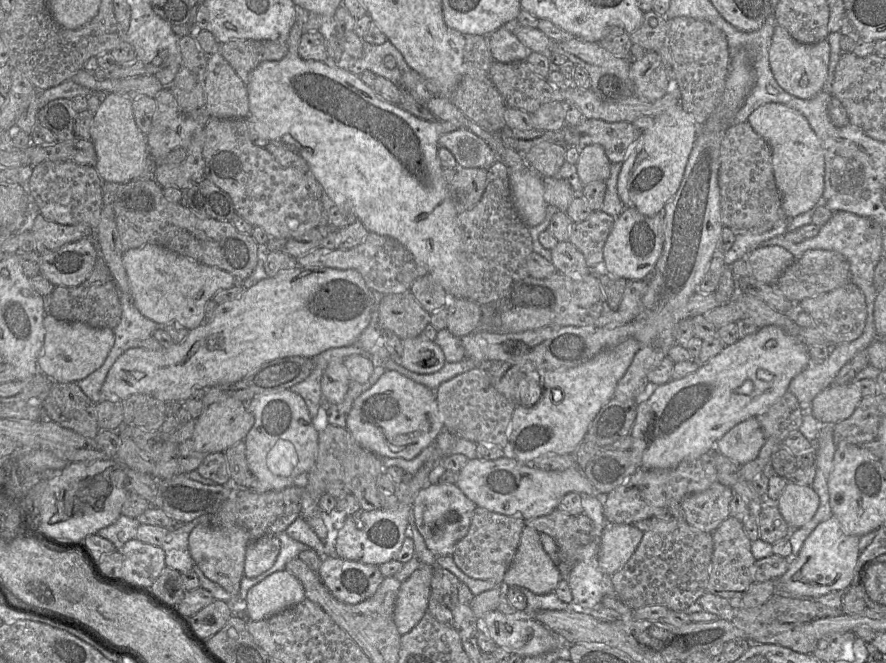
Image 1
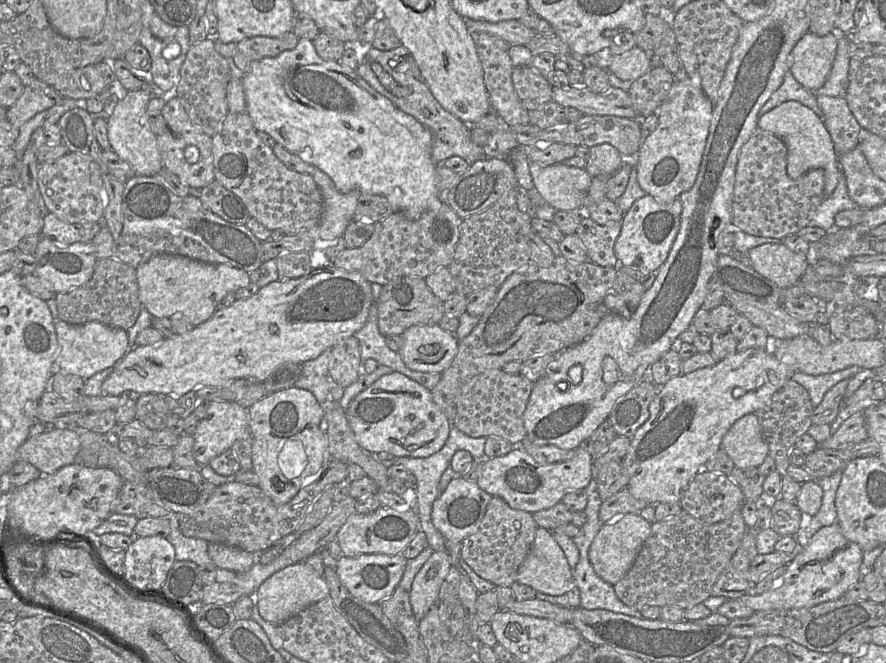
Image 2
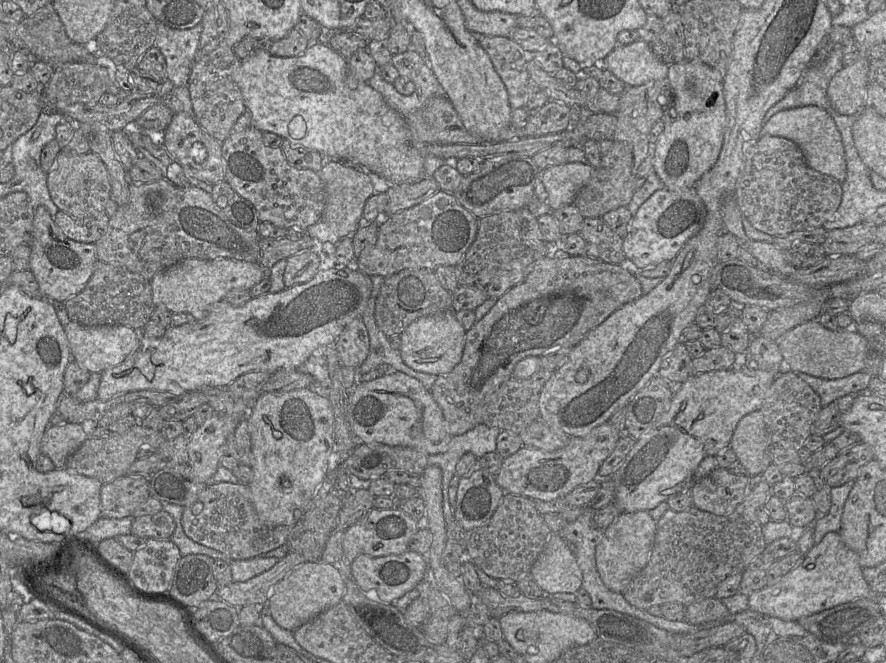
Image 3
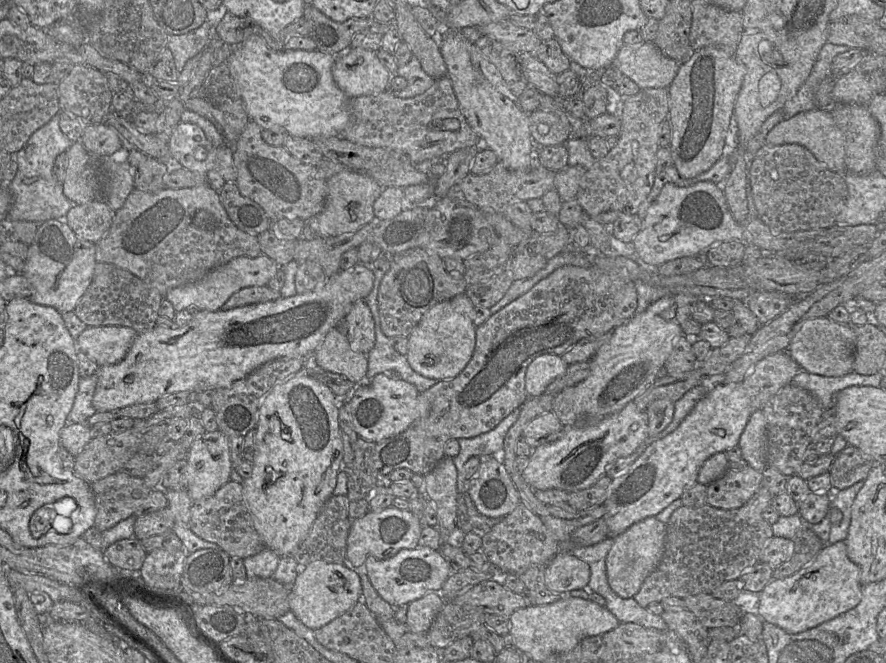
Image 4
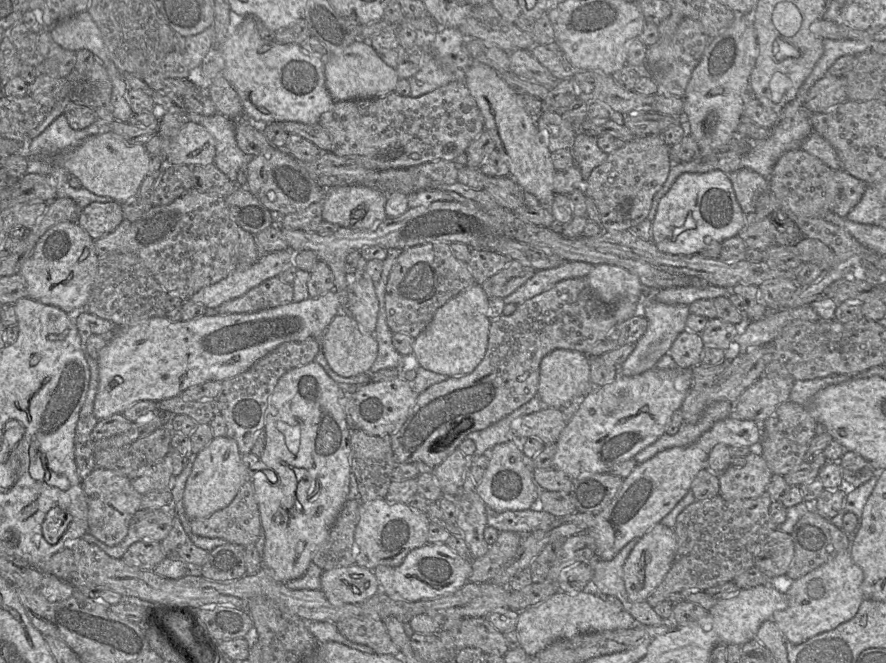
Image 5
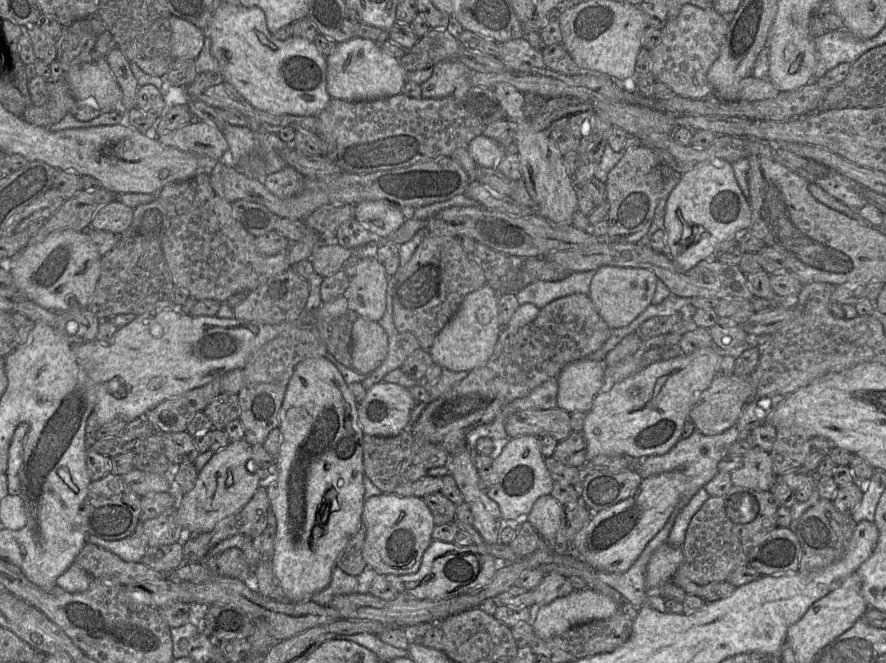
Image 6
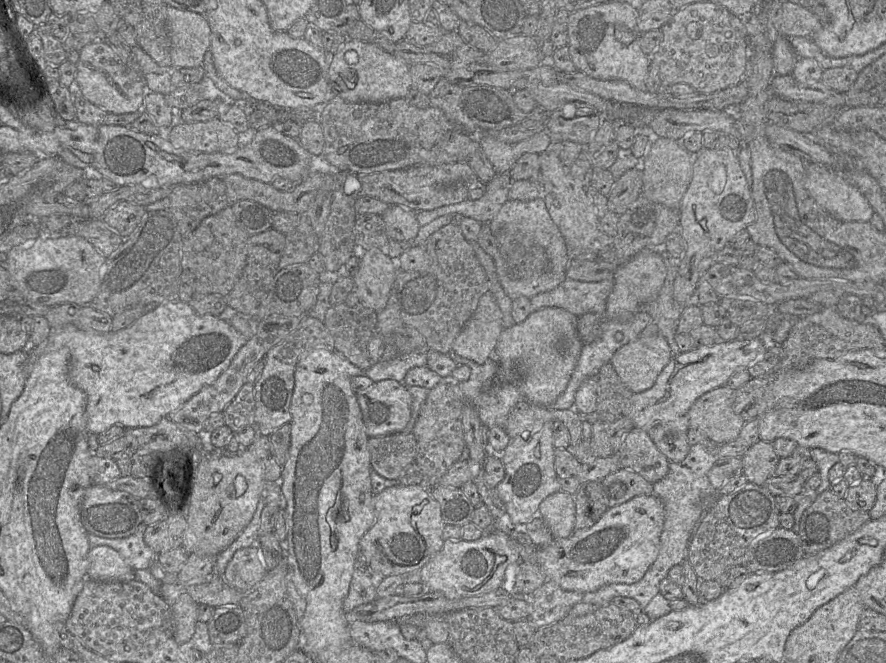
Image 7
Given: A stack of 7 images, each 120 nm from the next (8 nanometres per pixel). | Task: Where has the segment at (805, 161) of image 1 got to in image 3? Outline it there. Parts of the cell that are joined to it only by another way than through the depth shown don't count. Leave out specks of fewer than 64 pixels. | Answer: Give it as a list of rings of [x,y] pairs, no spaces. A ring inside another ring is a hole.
[[[800,106],[774,114],[762,127],[762,135],[779,136],[796,143],[807,165],[835,178],[841,184],[846,179],[846,161],[842,138],[831,115],[817,106]]]

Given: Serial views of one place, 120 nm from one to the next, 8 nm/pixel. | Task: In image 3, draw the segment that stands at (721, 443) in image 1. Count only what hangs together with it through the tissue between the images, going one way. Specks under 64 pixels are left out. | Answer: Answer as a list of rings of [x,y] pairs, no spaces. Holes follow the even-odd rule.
[[[760,410],[753,411],[740,420],[729,448],[733,449],[750,477],[762,474],[772,463],[769,435]]]

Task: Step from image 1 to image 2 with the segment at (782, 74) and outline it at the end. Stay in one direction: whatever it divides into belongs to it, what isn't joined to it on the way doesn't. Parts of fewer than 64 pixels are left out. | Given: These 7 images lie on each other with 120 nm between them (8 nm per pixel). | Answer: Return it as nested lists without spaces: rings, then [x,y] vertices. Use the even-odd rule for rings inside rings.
[[[832,32],[823,36],[805,33],[791,52],[789,72],[802,86],[817,91],[829,75],[837,44]]]

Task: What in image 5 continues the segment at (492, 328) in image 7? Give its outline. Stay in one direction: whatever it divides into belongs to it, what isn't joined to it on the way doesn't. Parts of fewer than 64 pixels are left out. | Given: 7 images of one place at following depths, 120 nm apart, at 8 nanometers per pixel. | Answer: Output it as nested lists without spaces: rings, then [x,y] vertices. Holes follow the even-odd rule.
[[[473,284],[440,307],[426,329],[414,339],[412,354],[420,366],[449,378],[471,373],[487,349],[491,324],[487,317],[488,305],[489,298],[482,286]]]

